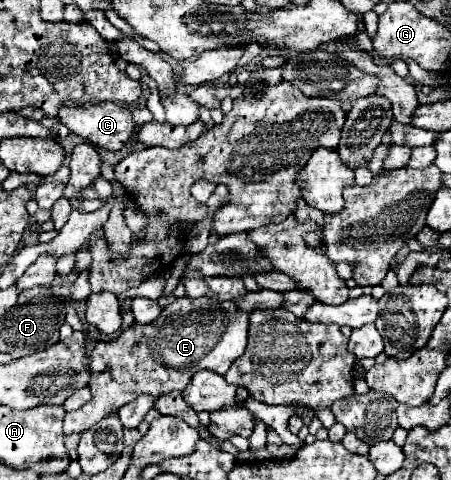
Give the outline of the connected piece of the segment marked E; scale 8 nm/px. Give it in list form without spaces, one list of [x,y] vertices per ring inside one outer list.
[[[181,297],[165,305],[153,323],[133,323],[119,335],[119,339],[111,343],[95,343],[93,351],[89,351],[93,397],[85,407],[65,415],[65,435],[87,431],[91,425],[119,411],[139,395],[159,397],[183,391],[191,381],[191,375],[201,369],[225,375],[231,363],[245,351],[247,327],[249,313],[209,309],[209,297]]]

